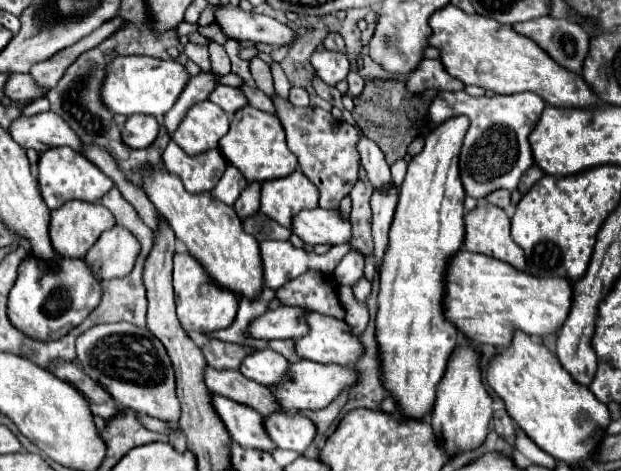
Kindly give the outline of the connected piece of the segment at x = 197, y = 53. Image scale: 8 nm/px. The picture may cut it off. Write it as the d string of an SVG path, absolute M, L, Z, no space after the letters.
M189 42L187 46L185 46L185 56L187 58L191 58L197 66L201 66L201 70L209 70L211 66L209 66L209 54L207 54L207 46L201 46L201 44L193 44L193 42Z

